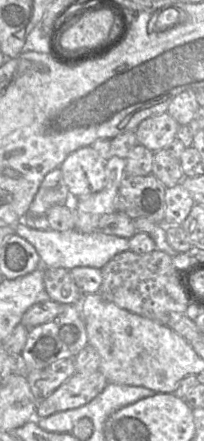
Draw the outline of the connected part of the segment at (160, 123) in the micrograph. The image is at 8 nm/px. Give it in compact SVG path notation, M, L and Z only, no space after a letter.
M166 111L144 119L136 128L137 141L152 152L164 149L174 138L179 123Z

